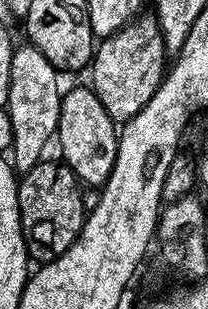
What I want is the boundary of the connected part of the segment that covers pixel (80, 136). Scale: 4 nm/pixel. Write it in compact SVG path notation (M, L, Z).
M67 87L61 95L62 105L56 135L56 145L62 151L61 159L78 175L83 185L91 184L94 190L101 189L112 174L112 166L116 166L119 129L108 110L104 110L104 102L100 102L93 87Z

